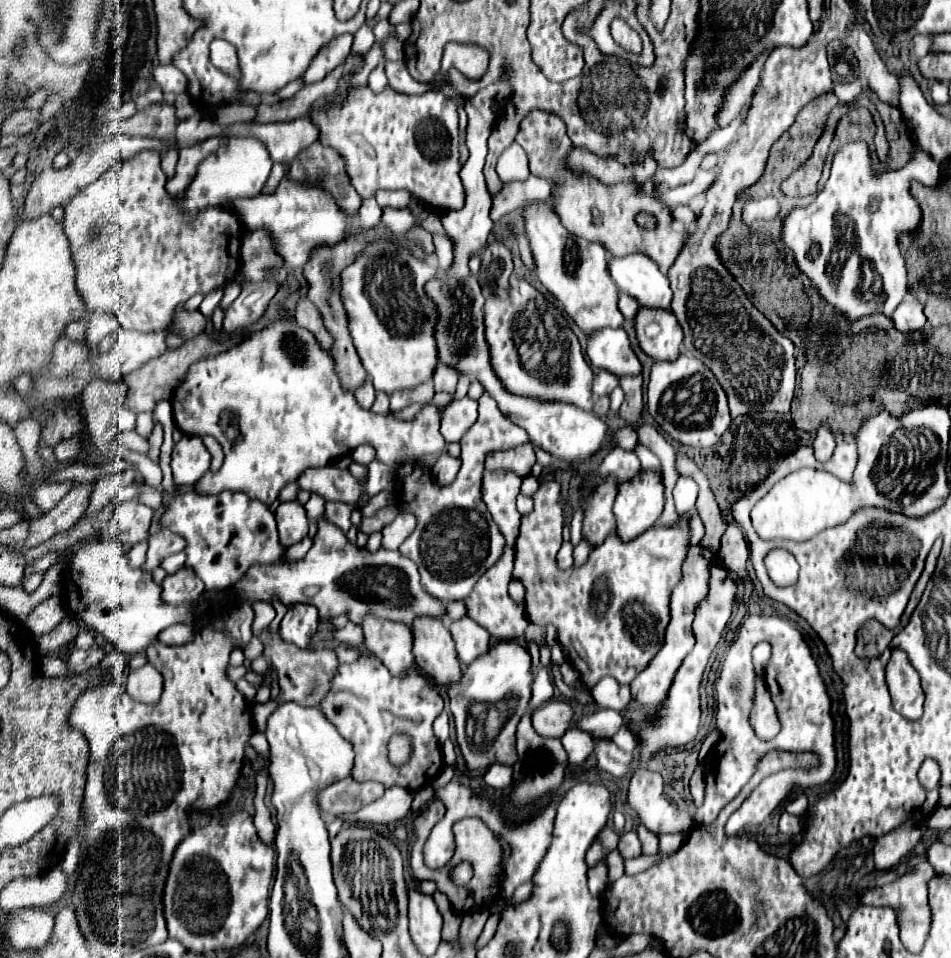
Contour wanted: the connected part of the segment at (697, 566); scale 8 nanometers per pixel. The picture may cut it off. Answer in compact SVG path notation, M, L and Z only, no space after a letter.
M693 512L689 516L689 532L691 532L691 542L689 542L689 554L685 556L685 562L681 566L681 582L675 586L673 594L671 594L671 620L669 620L669 626L665 630L665 642L661 646L661 650L657 652L657 656L653 658L653 662L649 662L649 666L631 682L631 694L633 694L633 700L641 702L645 710L653 712L657 710L657 706L661 706L661 702L667 698L667 690L673 682L673 676L677 672L677 668L681 666L681 662L685 660L685 656L691 652L693 644L695 644L695 638L693 638L693 618L695 618L695 604L707 594L707 578L709 578L709 566L715 558L715 552L713 550L707 550L701 546L701 538L705 534L705 528L703 528L703 522L699 518L697 512Z

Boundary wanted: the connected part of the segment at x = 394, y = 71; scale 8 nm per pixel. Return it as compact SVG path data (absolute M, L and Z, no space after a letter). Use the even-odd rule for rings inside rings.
M403 60L399 62L385 62L385 74L389 78L389 86L401 94L423 94L423 92L431 92L435 90L433 84L423 84L413 80L411 76L407 76L407 66Z

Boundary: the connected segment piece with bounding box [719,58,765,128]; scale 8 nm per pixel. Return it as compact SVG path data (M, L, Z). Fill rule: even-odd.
M759 58L755 60L745 72L743 76L731 86L731 90L727 92L727 98L725 98L725 104L721 108L721 114L719 114L719 126L725 128L743 108L743 104L749 100L749 96L753 94L757 82L759 82L759 76L761 76L761 66L763 66L765 58Z

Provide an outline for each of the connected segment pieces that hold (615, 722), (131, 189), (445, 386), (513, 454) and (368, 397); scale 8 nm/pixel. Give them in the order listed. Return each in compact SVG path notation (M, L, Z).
M603 708L593 714L583 715L574 725L589 732L593 737L609 738L619 730L623 724L621 714L615 710Z
M141 152L129 160L119 160L115 162L105 174L101 174L95 182L91 182L89 186L85 186L85 190L81 190L77 196L73 196L67 206L65 206L65 220L63 220L63 230L67 234L69 240L69 248L71 248L71 256L73 256L73 264L77 270L77 290L83 296L85 304L89 310L93 312L109 312L115 314L121 322L121 328L125 330L139 330L139 332L157 332L163 330L171 318L173 318L173 310L177 304L189 300L195 294L209 294L211 290L219 288L225 284L225 280L233 280L237 270L239 270L239 250L241 250L241 238L245 234L245 228L241 226L241 222L237 220L235 212L227 210L227 208L207 208L195 214L193 220L187 220L185 210L179 206L179 198L171 196L165 190L165 182L167 176L161 170L161 154L159 152Z
M441 362L433 374L433 386L435 392L455 392L457 386L457 376L459 372L455 370L455 366L449 366L445 362Z
M525 442L521 446L509 448L509 450L497 450L497 452L487 454L487 468L489 470L509 468L521 476L527 476L533 464L535 464L535 450L533 450L531 442Z
M365 382L361 388L357 388L355 398L361 404L361 408L371 408L373 400L375 400L375 388L371 386L371 382Z

